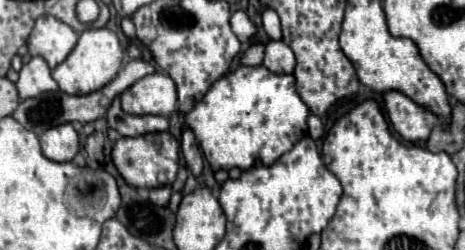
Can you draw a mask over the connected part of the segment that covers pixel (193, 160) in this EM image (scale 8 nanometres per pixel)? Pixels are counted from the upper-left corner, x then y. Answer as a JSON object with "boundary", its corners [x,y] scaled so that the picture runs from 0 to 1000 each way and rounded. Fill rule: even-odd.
{"boundary":[[[396,520],[391,560],[387,560],[387,592],[391,592],[391,616],[400,632],[409,688],[417,704],[430,704],[434,696],[434,608],[430,608],[430,584],[426,584],[413,520]]]}

